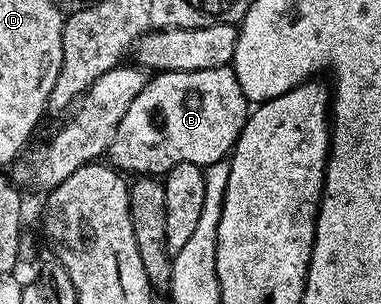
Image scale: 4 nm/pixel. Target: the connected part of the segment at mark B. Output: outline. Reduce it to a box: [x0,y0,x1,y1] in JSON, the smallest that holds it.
[109,65,248,175]

